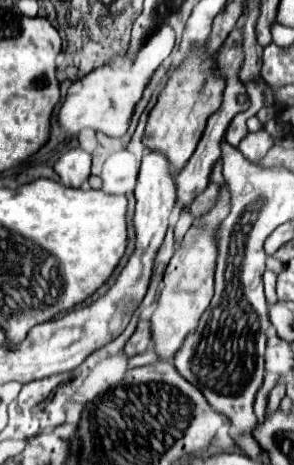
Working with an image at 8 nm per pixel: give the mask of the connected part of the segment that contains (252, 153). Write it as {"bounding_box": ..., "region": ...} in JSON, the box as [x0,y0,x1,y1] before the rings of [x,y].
{"bounding_box":[239,129,275,161],"region":[[[259,129],[255,133],[247,133],[243,141],[239,143],[239,151],[249,159],[249,161],[259,161],[275,143],[275,137],[269,135],[265,129]]]}

